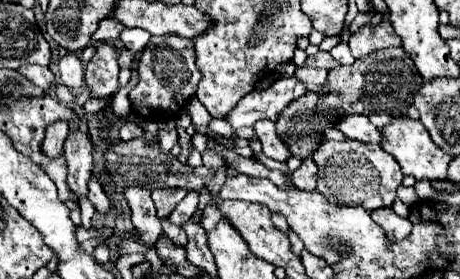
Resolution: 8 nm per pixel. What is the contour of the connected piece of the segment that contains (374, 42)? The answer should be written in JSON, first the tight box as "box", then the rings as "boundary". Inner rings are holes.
{"box":[355,22,401,58],"boundary":[[[381,22],[375,28],[363,26],[355,32],[355,58],[389,46],[401,46],[401,38],[393,32],[391,22]]]}

